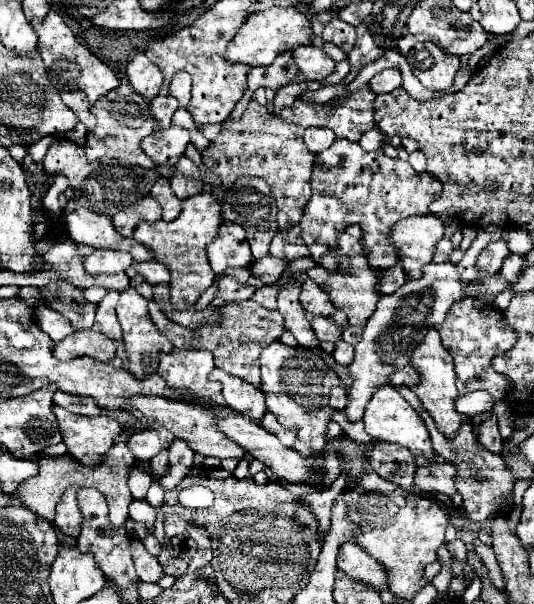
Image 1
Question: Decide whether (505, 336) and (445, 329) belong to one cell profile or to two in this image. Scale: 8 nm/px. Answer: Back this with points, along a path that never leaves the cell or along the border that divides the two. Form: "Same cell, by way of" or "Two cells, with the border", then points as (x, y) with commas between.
Same cell, by way of (499, 337), (491, 343), (473, 331), (454, 325)

